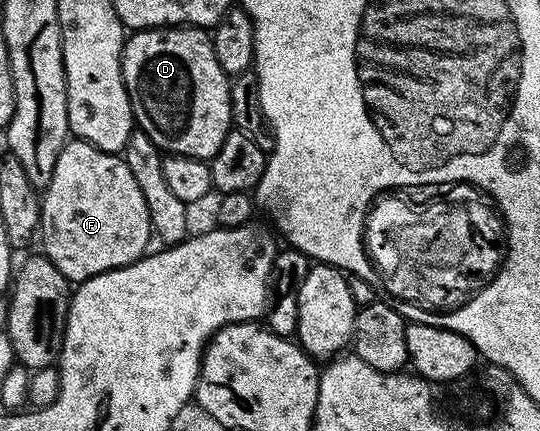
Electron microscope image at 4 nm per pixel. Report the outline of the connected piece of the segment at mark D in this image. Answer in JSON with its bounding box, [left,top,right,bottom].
[121,26,233,162]

